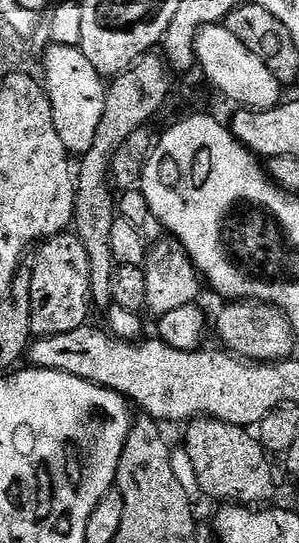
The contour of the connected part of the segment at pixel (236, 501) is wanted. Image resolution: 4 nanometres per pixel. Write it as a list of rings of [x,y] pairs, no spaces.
[[[199,417],[191,420],[185,429],[186,457],[204,496],[222,501],[218,503],[247,507],[262,507],[269,502],[266,500],[274,493],[274,469],[261,441],[249,428],[229,425],[215,417]]]

